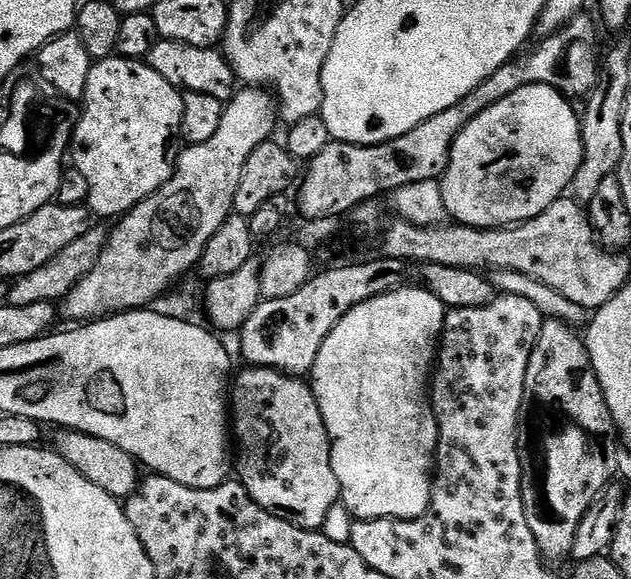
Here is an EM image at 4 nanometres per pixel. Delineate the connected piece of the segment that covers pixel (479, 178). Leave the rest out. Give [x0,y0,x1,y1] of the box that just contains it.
[440,84,583,228]

